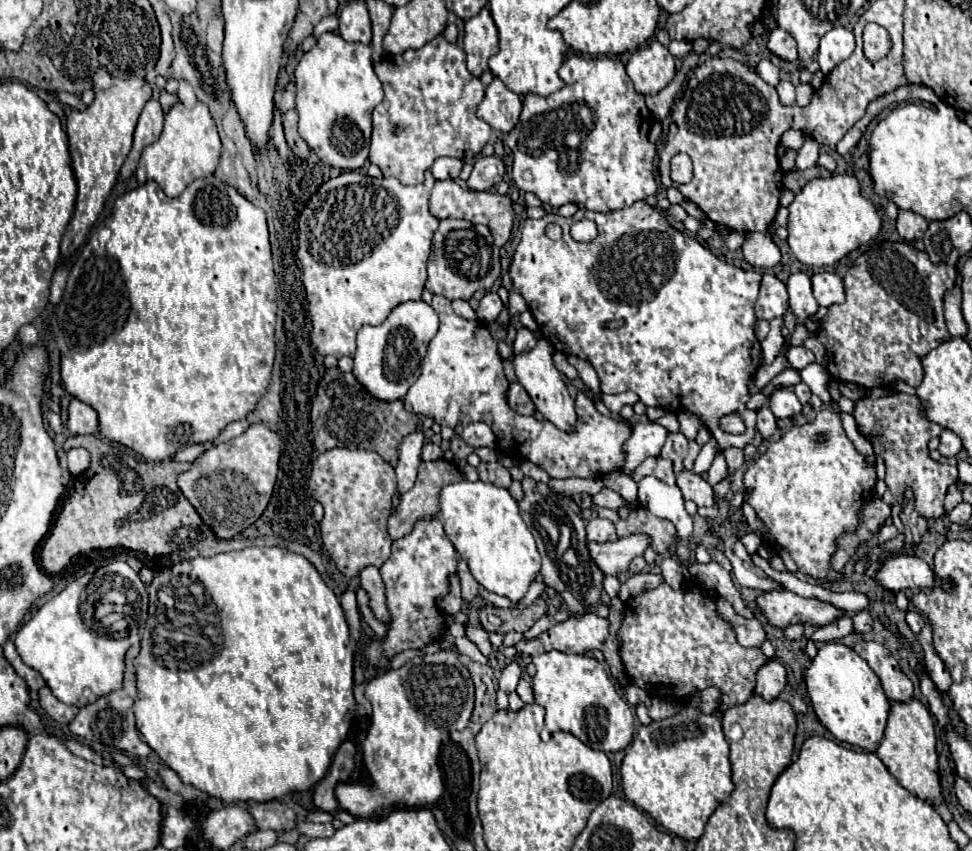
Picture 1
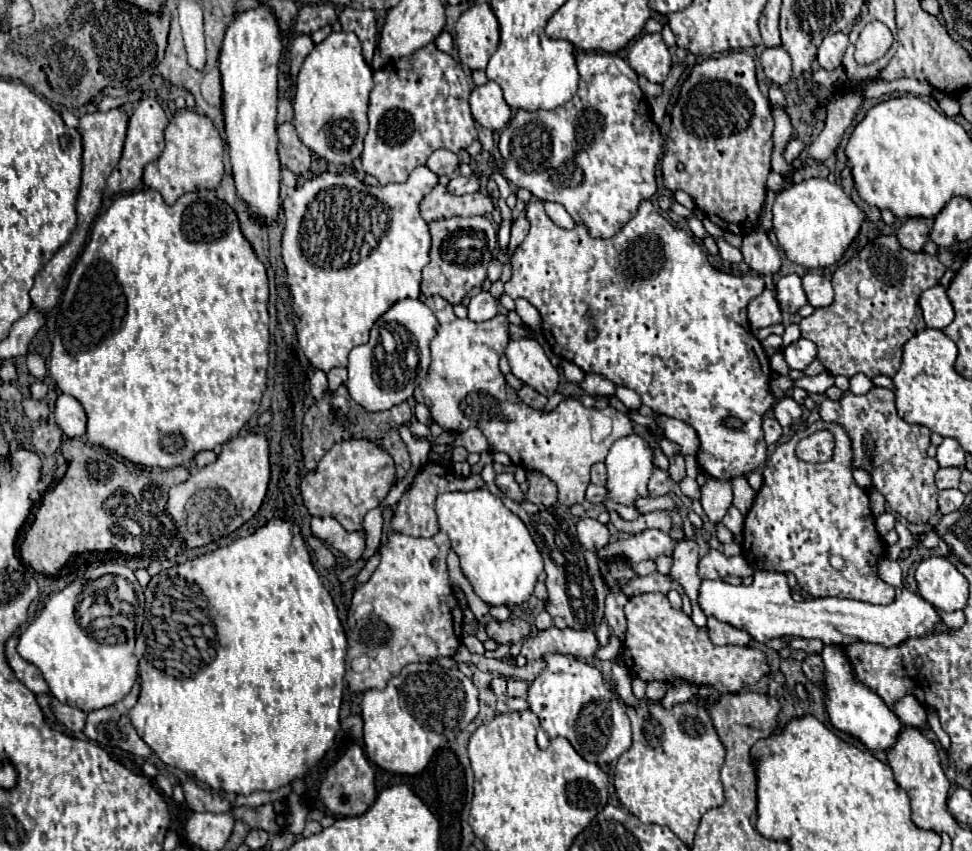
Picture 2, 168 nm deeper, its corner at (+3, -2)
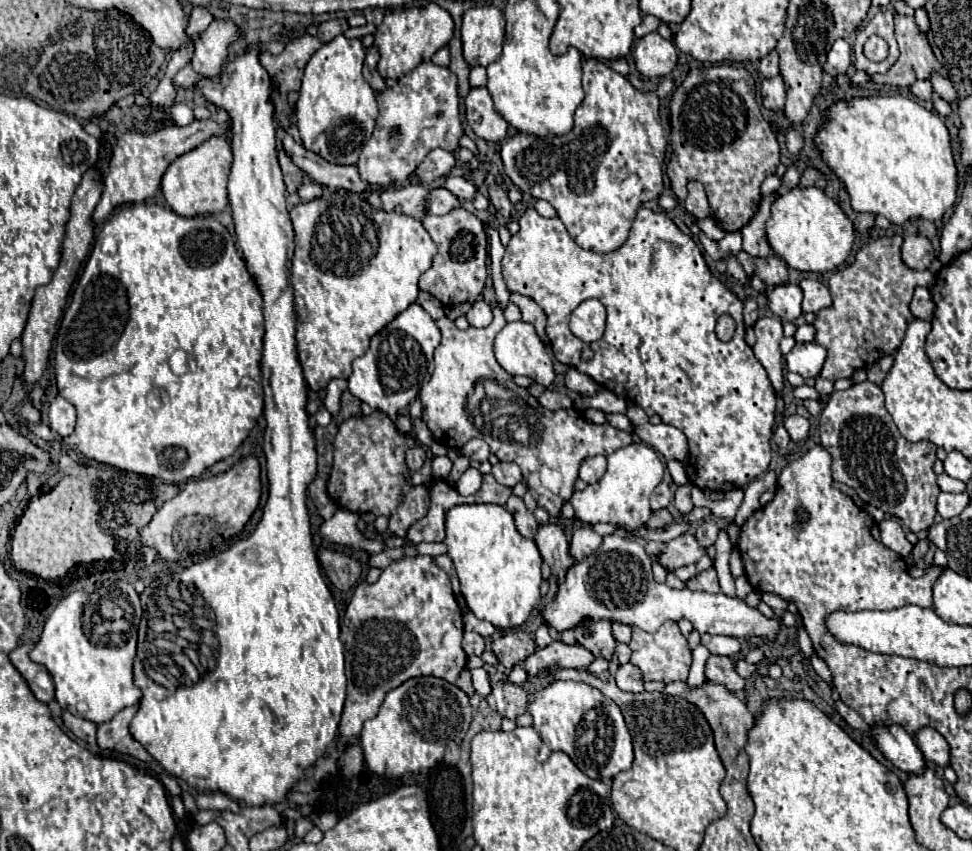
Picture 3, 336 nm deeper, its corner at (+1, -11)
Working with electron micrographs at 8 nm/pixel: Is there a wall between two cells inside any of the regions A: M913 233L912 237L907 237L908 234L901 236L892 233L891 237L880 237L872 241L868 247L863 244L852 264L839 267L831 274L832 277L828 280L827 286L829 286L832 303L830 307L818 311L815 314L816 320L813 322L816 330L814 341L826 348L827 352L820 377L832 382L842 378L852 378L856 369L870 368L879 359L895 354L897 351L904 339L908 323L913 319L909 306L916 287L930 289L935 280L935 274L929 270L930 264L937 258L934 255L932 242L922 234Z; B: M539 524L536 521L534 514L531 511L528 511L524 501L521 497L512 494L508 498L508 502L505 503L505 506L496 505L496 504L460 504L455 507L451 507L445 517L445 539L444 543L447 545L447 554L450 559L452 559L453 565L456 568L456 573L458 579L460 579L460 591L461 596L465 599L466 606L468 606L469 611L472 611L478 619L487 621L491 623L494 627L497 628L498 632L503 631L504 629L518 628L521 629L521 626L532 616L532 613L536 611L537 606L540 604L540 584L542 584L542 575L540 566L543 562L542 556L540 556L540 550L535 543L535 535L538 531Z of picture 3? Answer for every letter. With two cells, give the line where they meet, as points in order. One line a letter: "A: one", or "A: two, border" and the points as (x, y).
A: two, border (903, 236), (900, 245), (901, 260), (912, 269), (928, 269)
B: two, border (505, 506), (511, 514), (515, 528), (523, 536), (534, 540)

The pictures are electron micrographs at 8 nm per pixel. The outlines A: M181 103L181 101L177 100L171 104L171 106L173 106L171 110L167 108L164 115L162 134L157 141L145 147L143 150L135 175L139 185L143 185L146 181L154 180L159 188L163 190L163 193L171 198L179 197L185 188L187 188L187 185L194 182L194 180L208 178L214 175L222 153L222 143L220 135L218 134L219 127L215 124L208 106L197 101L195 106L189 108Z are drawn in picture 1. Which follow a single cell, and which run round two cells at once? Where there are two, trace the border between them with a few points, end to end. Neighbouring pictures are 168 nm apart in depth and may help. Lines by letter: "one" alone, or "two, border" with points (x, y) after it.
A: one

